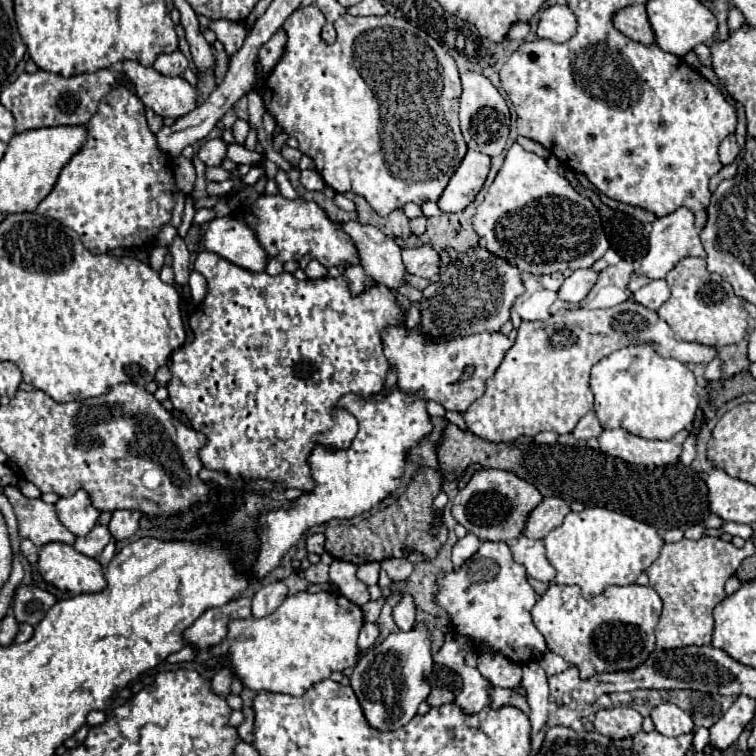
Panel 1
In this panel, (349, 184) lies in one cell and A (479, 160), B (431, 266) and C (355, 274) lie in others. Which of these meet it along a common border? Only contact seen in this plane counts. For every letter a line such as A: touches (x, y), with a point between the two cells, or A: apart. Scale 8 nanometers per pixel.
A: touches (451, 175)
B: apart
C: apart

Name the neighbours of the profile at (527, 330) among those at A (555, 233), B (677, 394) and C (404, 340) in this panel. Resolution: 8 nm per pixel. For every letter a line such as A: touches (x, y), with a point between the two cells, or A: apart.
A: apart
B: touches (618, 350)
C: touches (489, 379)

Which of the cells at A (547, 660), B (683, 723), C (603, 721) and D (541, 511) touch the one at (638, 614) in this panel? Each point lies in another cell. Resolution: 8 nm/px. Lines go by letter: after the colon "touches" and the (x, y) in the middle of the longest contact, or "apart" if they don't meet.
A: touches (559, 656)
B: apart
C: apart
D: apart

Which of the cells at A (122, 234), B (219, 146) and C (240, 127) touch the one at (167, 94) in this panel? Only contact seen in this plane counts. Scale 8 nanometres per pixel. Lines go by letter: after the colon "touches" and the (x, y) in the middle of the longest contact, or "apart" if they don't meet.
A: touches (139, 99)
B: apart
C: apart

